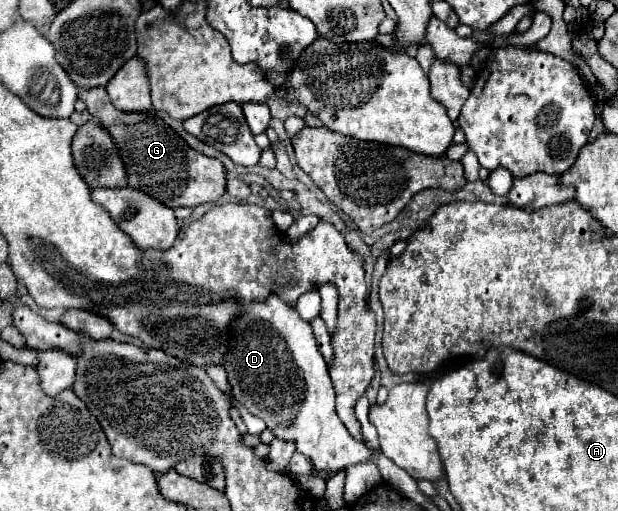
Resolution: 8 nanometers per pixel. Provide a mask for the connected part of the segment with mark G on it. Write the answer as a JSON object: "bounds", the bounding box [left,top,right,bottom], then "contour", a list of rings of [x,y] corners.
{"bounds":[79,87,225,207],"contour":[[[105,87],[99,89],[81,89],[79,99],[87,103],[87,111],[101,121],[101,125],[115,139],[117,149],[121,151],[129,187],[149,193],[167,207],[197,207],[201,203],[217,201],[225,193],[225,167],[219,159],[205,157],[191,149],[173,129],[169,129],[163,119],[153,113],[119,113],[107,101]]]}

